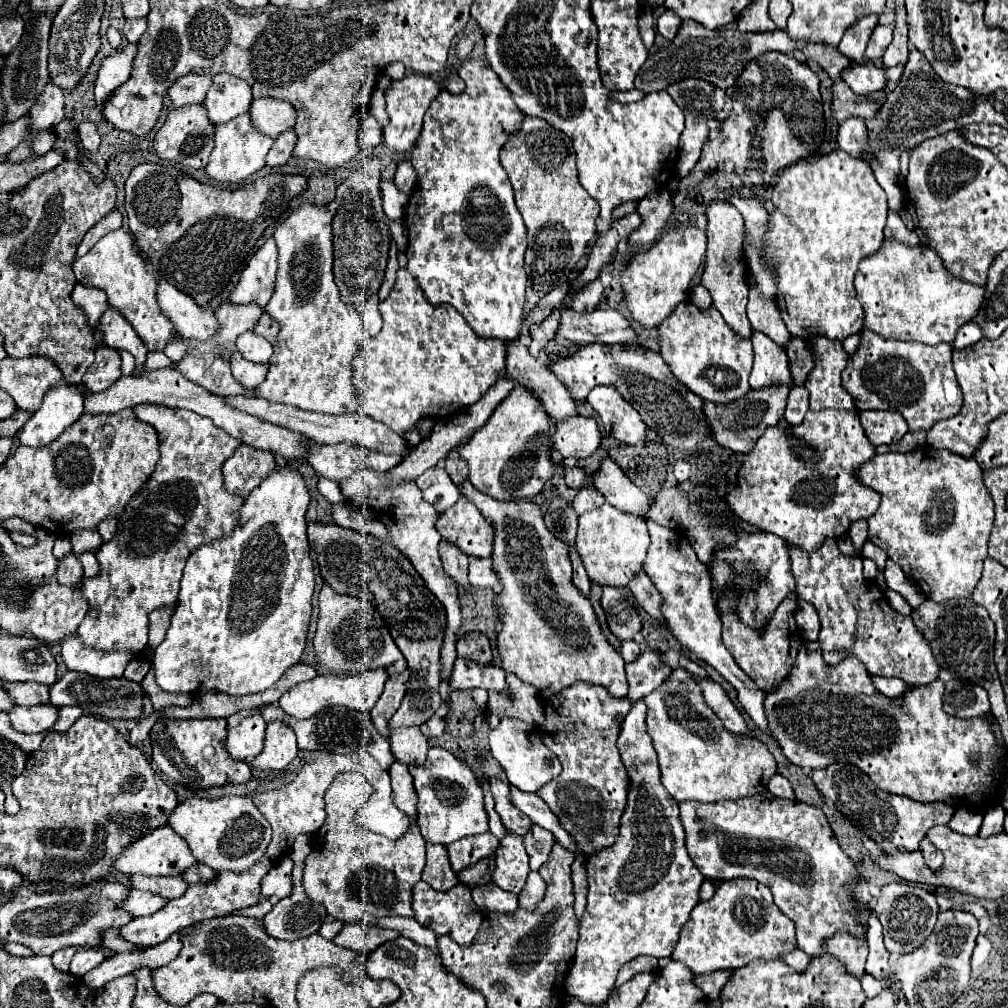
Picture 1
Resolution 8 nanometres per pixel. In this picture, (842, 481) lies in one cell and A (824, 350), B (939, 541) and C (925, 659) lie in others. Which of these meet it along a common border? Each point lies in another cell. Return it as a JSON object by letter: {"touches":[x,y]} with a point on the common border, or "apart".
{"A":{"touches":[833,408]},"B":{"touches":[868,486]},"C":{"touches":[813,551]}}

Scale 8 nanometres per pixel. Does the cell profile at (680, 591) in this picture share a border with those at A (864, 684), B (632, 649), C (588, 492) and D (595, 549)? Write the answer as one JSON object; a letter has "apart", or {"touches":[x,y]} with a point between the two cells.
{"A":{"touches":[766,715]},"B":"apart","C":"apart","D":{"touches":[648,543]}}

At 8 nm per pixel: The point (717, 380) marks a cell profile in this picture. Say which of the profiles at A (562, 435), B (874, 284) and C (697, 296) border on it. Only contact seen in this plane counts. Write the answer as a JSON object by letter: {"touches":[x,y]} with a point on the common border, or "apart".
{"A":"apart","B":"apart","C":{"touches":[697,306]}}

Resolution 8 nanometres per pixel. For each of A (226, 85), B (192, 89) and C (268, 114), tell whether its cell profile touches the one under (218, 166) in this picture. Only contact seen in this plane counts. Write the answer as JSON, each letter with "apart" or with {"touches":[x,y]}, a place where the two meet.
{"A":{"touches":[231,119]},"B":"apart","C":{"touches":[259,130]}}

